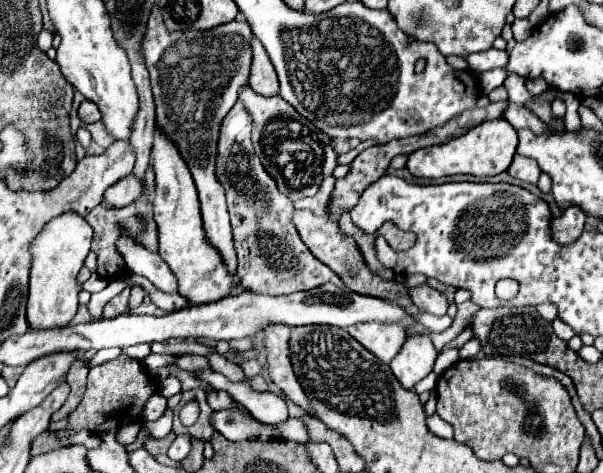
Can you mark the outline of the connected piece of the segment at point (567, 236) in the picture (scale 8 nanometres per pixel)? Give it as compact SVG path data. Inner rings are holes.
M570 206L570 210L566 210L562 216L552 218L550 220L550 234L554 238L554 242L558 242L560 246L568 246L572 242L576 242L584 230L584 212L578 206Z

